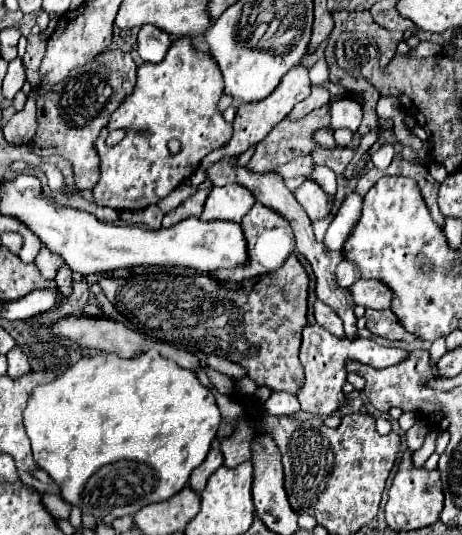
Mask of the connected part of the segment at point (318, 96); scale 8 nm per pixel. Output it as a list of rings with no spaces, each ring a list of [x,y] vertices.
[[[312,86],[312,92],[310,92],[310,96],[304,100],[304,102],[300,102],[292,112],[290,112],[290,120],[298,120],[298,118],[302,118],[306,112],[310,112],[310,110],[314,110],[314,108],[320,108],[330,102],[330,93],[328,88],[324,88],[324,86]]]

